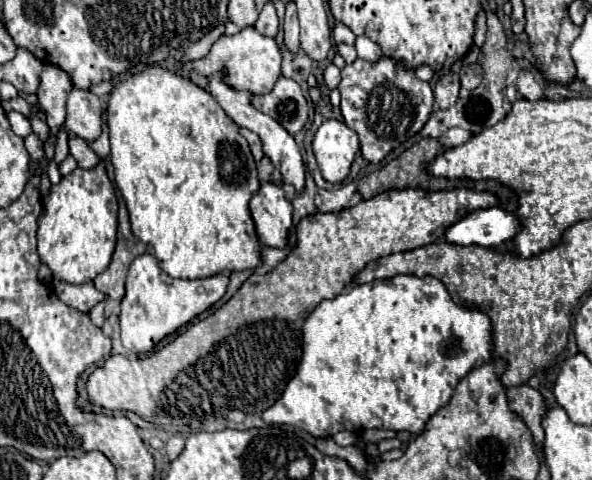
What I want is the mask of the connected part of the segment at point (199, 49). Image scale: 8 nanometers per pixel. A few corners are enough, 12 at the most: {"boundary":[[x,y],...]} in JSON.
{"boundary":[[224,25],[212,29],[200,41],[184,49],[186,57],[200,59],[210,51]]}

